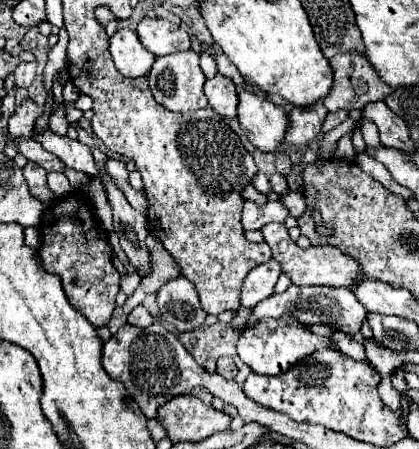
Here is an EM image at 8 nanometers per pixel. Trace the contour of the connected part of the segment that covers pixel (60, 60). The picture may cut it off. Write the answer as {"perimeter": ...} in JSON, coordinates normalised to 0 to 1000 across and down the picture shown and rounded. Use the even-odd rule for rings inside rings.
{"perimeter":[[[148,60],[141,69],[141,91],[122,109],[115,138],[103,160],[103,183],[110,205],[115,205],[126,187],[126,171],[131,163],[146,154],[160,149],[160,100],[165,91],[162,73],[155,60]]]}

